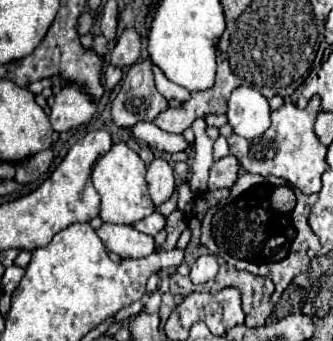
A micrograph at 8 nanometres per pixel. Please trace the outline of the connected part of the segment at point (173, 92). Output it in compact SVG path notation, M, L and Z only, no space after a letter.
M154 67L154 77L156 77L156 89L160 91L160 95L162 95L164 99L168 99L168 101L170 101L170 99L186 101L186 99L190 97L190 91L186 91L186 89L182 89L182 87L174 85L172 81L168 81L158 67Z

